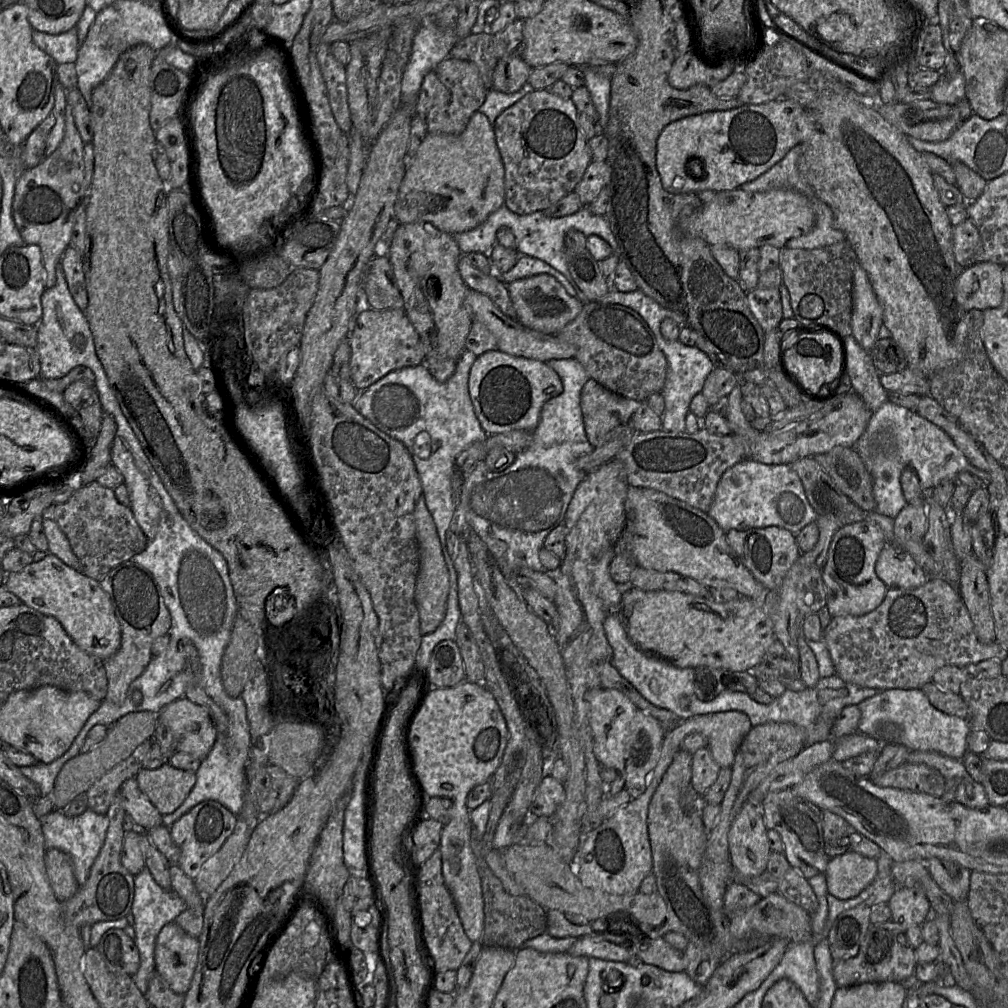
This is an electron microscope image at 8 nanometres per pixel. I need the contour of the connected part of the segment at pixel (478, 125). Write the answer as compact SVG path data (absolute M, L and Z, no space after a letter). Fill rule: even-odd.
M476 111L460 134L427 133L416 154L408 159L394 204L394 223L430 223L452 235L472 230L504 204L504 174L504 164L496 144L493 124L485 114Z

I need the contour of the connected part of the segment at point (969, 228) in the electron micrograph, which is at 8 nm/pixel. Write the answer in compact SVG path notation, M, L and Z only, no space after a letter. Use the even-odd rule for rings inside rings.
M969 218L953 227L953 250L956 262L965 268L982 262L982 240Z

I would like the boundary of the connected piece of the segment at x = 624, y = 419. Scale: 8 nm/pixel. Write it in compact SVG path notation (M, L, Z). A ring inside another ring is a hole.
M590 378L580 395L585 432L590 444L600 446L608 433L630 422L641 402L617 395Z

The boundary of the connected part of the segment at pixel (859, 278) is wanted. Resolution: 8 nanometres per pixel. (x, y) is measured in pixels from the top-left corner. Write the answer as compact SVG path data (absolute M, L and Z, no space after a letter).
M856 262L852 287L852 336L867 352L880 337L883 309L876 297L866 271Z

